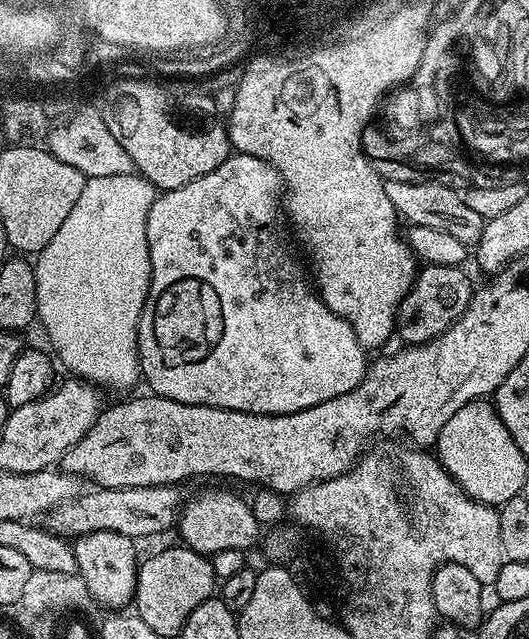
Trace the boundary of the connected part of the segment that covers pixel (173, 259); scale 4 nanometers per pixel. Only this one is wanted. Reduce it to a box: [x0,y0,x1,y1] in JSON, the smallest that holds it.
[138,152,368,413]

